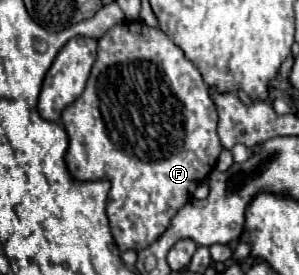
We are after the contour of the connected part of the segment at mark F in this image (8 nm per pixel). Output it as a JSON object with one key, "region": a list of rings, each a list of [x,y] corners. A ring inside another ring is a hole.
{"region":[[[125,20],[99,38],[97,60],[83,94],[61,116],[69,136],[65,154],[71,178],[79,182],[109,180],[107,218],[121,252],[151,246],[171,224],[171,218],[191,198],[195,188],[213,172],[223,146],[217,136],[217,108],[197,68],[185,60],[169,36],[141,20]]]}

